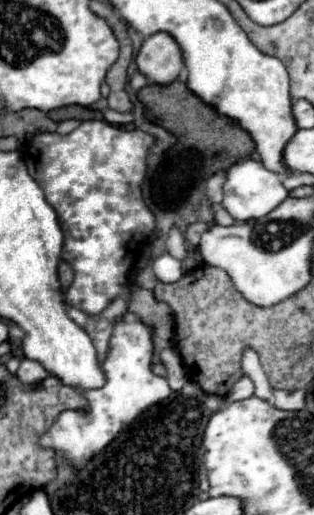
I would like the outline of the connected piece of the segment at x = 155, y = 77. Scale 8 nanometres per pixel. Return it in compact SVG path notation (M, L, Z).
M168 33L150 35L136 55L138 71L156 85L170 85L184 67L182 51Z

